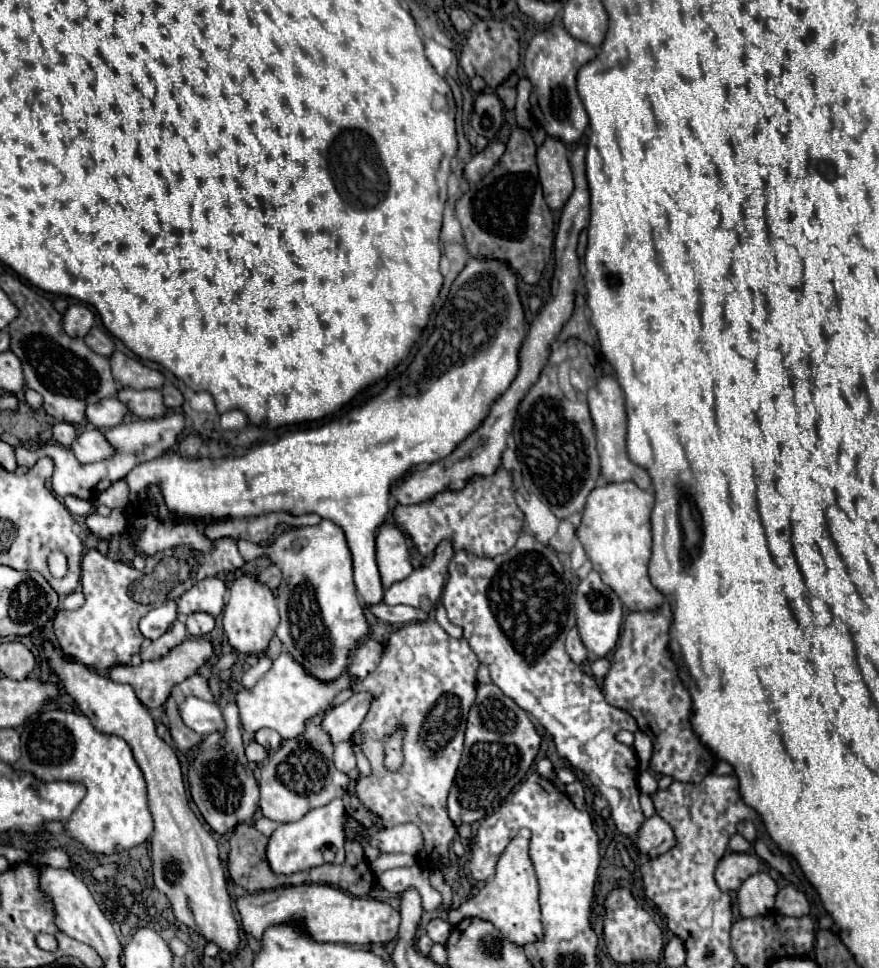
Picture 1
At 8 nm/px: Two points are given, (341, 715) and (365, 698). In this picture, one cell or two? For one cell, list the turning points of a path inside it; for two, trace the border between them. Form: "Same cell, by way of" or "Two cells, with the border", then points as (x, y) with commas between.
Same cell, by way of (350, 705)

